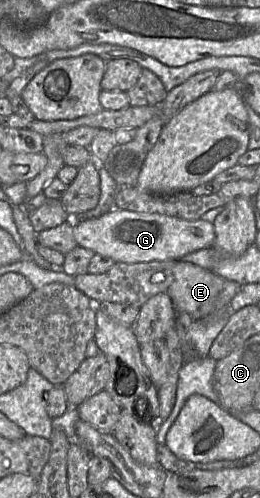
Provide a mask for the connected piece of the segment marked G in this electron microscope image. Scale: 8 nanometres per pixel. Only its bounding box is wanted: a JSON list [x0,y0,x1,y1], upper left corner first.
[73,209,215,263]

